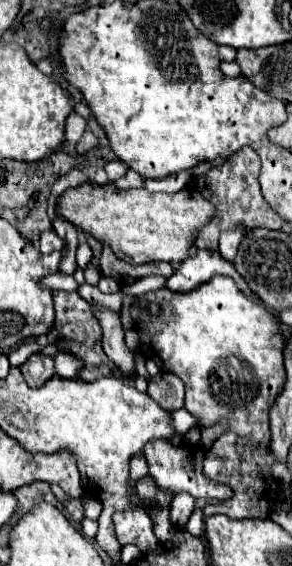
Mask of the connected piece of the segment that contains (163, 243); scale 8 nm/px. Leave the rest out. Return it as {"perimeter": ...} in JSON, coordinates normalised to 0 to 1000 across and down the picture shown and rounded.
{"perimeter":[[[295,322],[205,343],[199,378],[212,378],[212,385],[226,385],[288,413],[329,420],[336,428],[363,428],[404,456],[445,466],[534,459],[589,466],[651,452],[651,435],[664,435],[671,406],[719,392],[733,364],[664,332],[630,332],[603,343],[521,343],[500,332],[404,336],[390,322],[356,329]]]}

